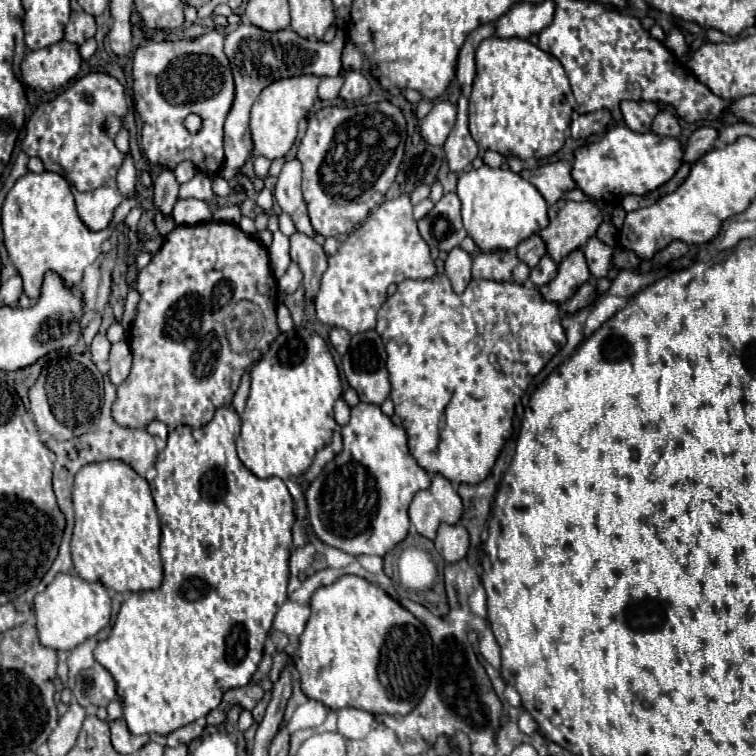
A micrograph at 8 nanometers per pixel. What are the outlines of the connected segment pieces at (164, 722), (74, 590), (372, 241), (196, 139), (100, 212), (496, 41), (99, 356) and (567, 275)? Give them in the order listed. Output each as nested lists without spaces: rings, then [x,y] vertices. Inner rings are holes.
[[[218,408],[214,414],[214,420],[204,426],[202,430],[192,430],[188,426],[180,426],[176,430],[172,430],[168,434],[168,446],[158,454],[156,460],[156,470],[150,468],[146,474],[146,480],[151,483],[151,491],[156,508],[158,508],[158,516],[160,522],[164,526],[168,526],[174,534],[174,554],[166,554],[162,556],[164,562],[164,582],[158,590],[148,590],[148,592],[134,592],[130,594],[124,602],[122,608],[118,612],[118,618],[110,630],[110,636],[102,642],[96,644],[94,648],[94,658],[112,674],[112,678],[116,680],[116,688],[118,688],[118,696],[122,702],[122,710],[124,710],[124,720],[128,724],[128,730],[132,734],[160,734],[166,736],[170,732],[174,732],[176,728],[182,728],[202,716],[206,716],[210,710],[214,710],[220,700],[222,700],[222,692],[228,688],[240,688],[246,686],[252,678],[252,674],[258,668],[258,662],[262,658],[262,648],[264,648],[264,640],[272,628],[272,620],[278,612],[278,608],[284,604],[284,600],[288,598],[286,594],[286,586],[288,586],[288,558],[290,558],[290,546],[292,546],[292,526],[295,521],[294,502],[285,482],[280,478],[268,478],[268,480],[260,480],[256,478],[238,458],[236,454],[236,436],[240,436],[241,420],[236,414],[234,408]],[[206,546],[212,546],[212,552],[206,552]]]
[[[62,572],[44,592],[34,596],[34,612],[40,642],[54,650],[72,650],[110,622],[112,604],[102,582],[86,582],[72,572]]]
[[[398,196],[380,204],[358,230],[346,236],[338,252],[328,256],[328,270],[322,274],[322,284],[314,298],[316,318],[330,328],[344,328],[350,334],[372,330],[390,284],[406,278],[426,280],[434,274],[436,266],[428,244],[418,234],[410,198]]]
[[[140,26],[132,29],[133,43],[135,50],[132,54],[132,78],[133,78],[133,98],[135,101],[136,111],[142,116],[142,150],[146,154],[146,158],[152,164],[160,164],[160,166],[168,166],[168,168],[176,168],[178,162],[184,160],[192,160],[198,170],[218,170],[224,162],[224,150],[222,150],[222,124],[224,118],[228,114],[228,108],[232,106],[232,70],[228,64],[228,58],[224,56],[222,50],[222,34],[216,30],[210,30],[196,39],[152,42],[150,38],[146,38],[144,30]],[[180,54],[196,54],[196,66],[192,68],[192,72],[184,72],[184,62],[180,60]],[[196,112],[202,116],[204,126],[198,134],[190,134],[184,128],[184,118]]]
[[[92,72],[76,80],[68,90],[64,90],[54,100],[40,104],[26,124],[22,150],[28,156],[40,156],[46,170],[62,174],[72,184],[72,194],[76,198],[78,214],[84,220],[84,224],[88,224],[88,228],[92,230],[106,228],[114,216],[116,206],[122,202],[122,194],[116,188],[116,172],[120,170],[126,156],[116,148],[114,138],[122,130],[122,120],[126,118],[126,114],[128,114],[128,104],[122,84],[110,74]]]
[[[492,36],[480,42],[476,50],[476,76],[468,106],[470,134],[480,148],[496,150],[504,156],[518,156],[522,160],[556,154],[564,144],[564,130],[570,126],[573,110],[568,99],[573,99],[568,78],[560,60],[556,60],[552,54],[520,38]]]
[[[96,334],[96,338],[90,344],[90,358],[94,364],[108,360],[108,352],[110,352],[110,342],[106,340],[106,336]]]
[[[576,250],[558,264],[558,274],[548,284],[540,286],[540,294],[548,302],[562,304],[576,292],[576,288],[580,288],[580,284],[588,281],[590,276],[582,250]]]

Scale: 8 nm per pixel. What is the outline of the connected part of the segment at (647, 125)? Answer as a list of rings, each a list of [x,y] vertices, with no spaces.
[[[628,100],[620,104],[620,108],[626,126],[634,132],[650,132],[654,116],[662,110],[662,106],[656,102],[628,102]]]

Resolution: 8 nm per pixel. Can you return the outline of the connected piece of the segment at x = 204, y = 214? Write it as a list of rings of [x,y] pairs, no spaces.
[[[186,198],[186,200],[176,200],[172,218],[176,224],[198,224],[198,222],[212,220],[212,212],[206,202]]]

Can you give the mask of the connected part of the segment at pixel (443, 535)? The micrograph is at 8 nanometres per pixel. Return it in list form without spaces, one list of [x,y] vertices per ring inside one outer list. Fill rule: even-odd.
[[[440,524],[434,544],[446,562],[458,562],[466,556],[470,546],[468,530],[462,524]]]

